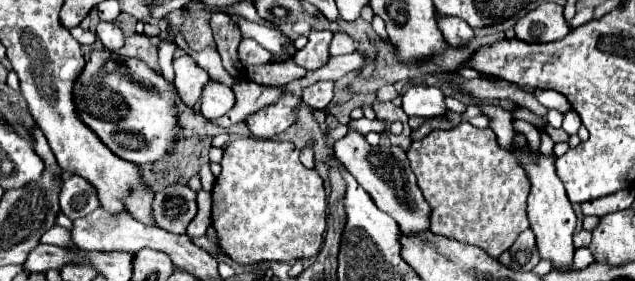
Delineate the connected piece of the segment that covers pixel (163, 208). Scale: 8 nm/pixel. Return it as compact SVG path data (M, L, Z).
M175 184L165 190L155 192L153 214L159 228L165 228L173 234L185 234L189 222L197 214L197 200L189 186Z

